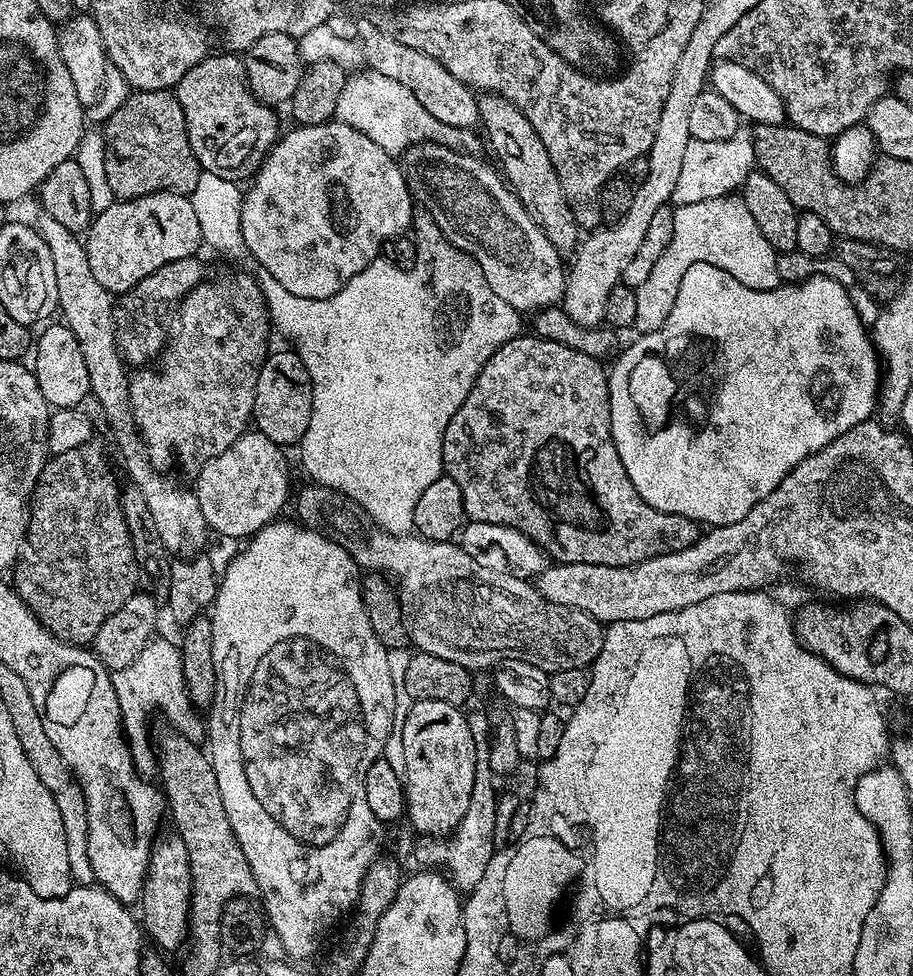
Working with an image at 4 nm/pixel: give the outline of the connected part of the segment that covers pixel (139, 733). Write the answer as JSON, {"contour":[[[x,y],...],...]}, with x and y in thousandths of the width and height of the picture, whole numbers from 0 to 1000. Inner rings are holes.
{"contour":[[[169,654],[161,660],[148,675],[148,678],[140,683],[136,683],[129,689],[122,690],[123,702],[126,710],[129,712],[130,725],[136,724],[136,717],[158,717],[153,725],[145,721],[145,734],[140,730],[134,733],[135,744],[145,742],[145,746],[136,746],[137,757],[140,759],[140,766],[143,768],[145,781],[152,794],[164,797],[173,789],[172,774],[166,765],[166,756],[160,748],[160,742],[164,736],[164,731],[171,727],[180,732],[181,739],[187,742],[193,738],[189,746],[194,750],[202,751],[202,742],[215,742],[215,750],[203,752],[205,758],[220,759],[226,752],[226,746],[216,728],[212,728],[212,722],[208,717],[202,717],[203,713],[193,713],[193,709],[205,709],[200,693],[200,680],[198,678],[198,665],[184,656]],[[210,730],[210,738],[202,738],[202,733]]]}

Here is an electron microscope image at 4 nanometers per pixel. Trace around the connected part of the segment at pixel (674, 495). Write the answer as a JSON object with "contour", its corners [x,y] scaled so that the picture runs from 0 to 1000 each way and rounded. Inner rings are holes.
{"contour":[[[765,268],[751,277],[747,293],[743,293],[743,305],[738,305],[738,318],[734,318],[729,330],[725,330],[721,338],[696,346],[698,348],[685,361],[682,358],[674,366],[675,374],[666,381],[668,432],[677,467],[686,477],[690,494],[694,494],[694,502],[699,502],[701,509],[716,518],[716,523],[750,529],[771,539],[788,539],[808,535],[808,531],[817,531],[817,527],[821,527],[821,523],[826,523],[835,510],[842,508],[857,494],[857,490],[870,482],[870,477],[896,461],[909,457],[909,453],[927,445],[927,441],[956,429],[962,418],[966,370],[952,337],[942,328],[941,320],[930,303],[930,296],[909,284],[889,283],[876,290],[859,289],[844,299],[836,299],[813,293],[808,285],[778,268]]]}

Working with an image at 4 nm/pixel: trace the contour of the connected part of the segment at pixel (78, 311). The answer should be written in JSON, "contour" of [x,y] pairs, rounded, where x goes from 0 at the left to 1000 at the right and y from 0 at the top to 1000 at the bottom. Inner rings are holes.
{"contour":[[[45,220],[43,224],[43,240],[49,246],[50,252],[55,254],[55,261],[59,266],[60,288],[64,293],[64,320],[68,325],[69,331],[73,332],[77,338],[81,338],[81,346],[85,346],[85,355],[90,355],[90,367],[94,367],[94,383],[99,383],[100,409],[102,411],[105,409],[110,413],[111,420],[120,429],[134,435],[127,441],[127,451],[131,457],[133,465],[136,466],[136,480],[140,483],[139,491],[143,495],[149,496],[151,502],[156,502],[160,515],[164,517],[164,527],[168,528],[169,535],[173,538],[173,547],[177,547],[177,555],[184,560],[185,567],[196,568],[202,572],[222,567],[225,565],[223,556],[227,555],[228,549],[230,550],[230,542],[226,531],[221,531],[221,518],[217,518],[217,510],[214,503],[209,499],[193,500],[192,494],[186,489],[180,488],[184,486],[169,478],[166,472],[162,470],[162,464],[152,443],[149,442],[146,435],[142,435],[145,430],[140,416],[142,381],[141,378],[136,378],[138,369],[134,364],[133,353],[129,351],[124,300],[116,298],[108,291],[107,285],[103,285],[103,280],[99,277],[96,261],[92,255],[92,246],[84,239],[72,236],[72,232],[68,232],[68,227],[59,227],[59,223]]]}

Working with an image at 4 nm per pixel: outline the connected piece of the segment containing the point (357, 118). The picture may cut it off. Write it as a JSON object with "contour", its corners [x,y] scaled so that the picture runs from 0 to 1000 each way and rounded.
{"contour":[[[399,72],[395,78],[378,81],[377,91],[370,100],[367,122],[375,127],[388,129],[405,145],[414,145],[418,154],[430,158],[441,157],[449,147],[447,140],[447,114],[453,111],[451,96],[445,88],[406,72]]]}

